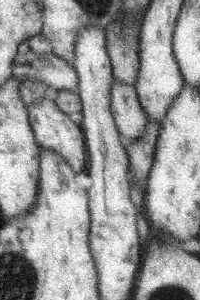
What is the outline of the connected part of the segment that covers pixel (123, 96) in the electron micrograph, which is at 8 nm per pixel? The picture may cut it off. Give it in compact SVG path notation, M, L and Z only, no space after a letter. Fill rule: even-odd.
M115 81L111 91L111 110L115 123L126 142L138 141L145 131L149 117L140 105L134 85Z

